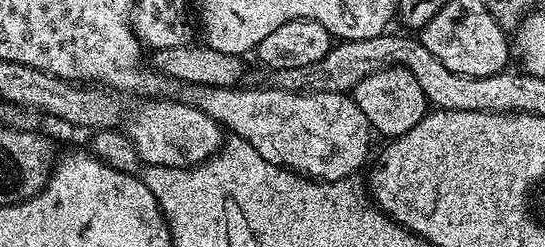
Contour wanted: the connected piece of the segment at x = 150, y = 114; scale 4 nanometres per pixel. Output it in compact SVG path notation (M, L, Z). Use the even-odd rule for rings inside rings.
M161 100L142 101L142 106L130 114L128 111L123 122L125 134L135 144L135 152L139 152L145 166L199 166L221 149L223 128L207 112L184 100L157 101Z

